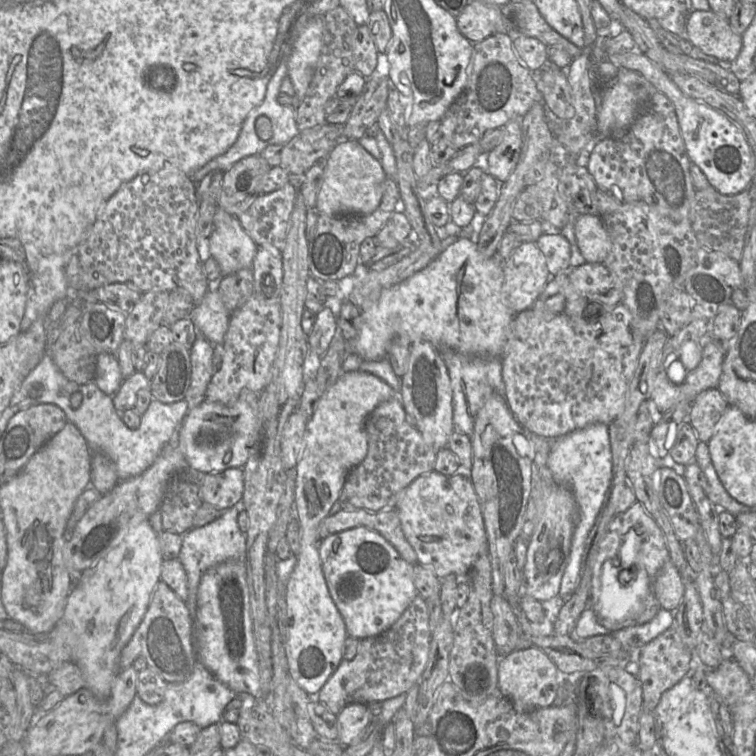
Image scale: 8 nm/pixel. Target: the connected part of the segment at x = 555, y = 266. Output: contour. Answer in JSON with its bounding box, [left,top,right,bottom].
[535,234,570,277]

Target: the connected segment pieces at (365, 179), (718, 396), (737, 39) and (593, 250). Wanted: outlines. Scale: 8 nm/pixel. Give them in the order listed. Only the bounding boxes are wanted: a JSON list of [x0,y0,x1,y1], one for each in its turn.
[[316,140,387,216],[688,388,729,442],[685,10,742,61],[575,214,611,264]]

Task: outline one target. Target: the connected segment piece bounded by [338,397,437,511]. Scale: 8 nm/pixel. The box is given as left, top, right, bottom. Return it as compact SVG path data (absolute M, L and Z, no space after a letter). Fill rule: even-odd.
M399 398L379 404L367 417L365 430L368 452L365 459L352 469L344 482L338 502L344 510L382 511L394 508L400 493L418 476L434 471L437 450L428 444L421 433L410 422Z

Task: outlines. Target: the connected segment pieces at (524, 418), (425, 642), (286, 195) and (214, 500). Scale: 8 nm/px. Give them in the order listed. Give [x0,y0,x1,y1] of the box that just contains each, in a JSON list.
[[499,302,644,439],[319,595,430,715],[237,181,298,251],[199,468,243,510]]

